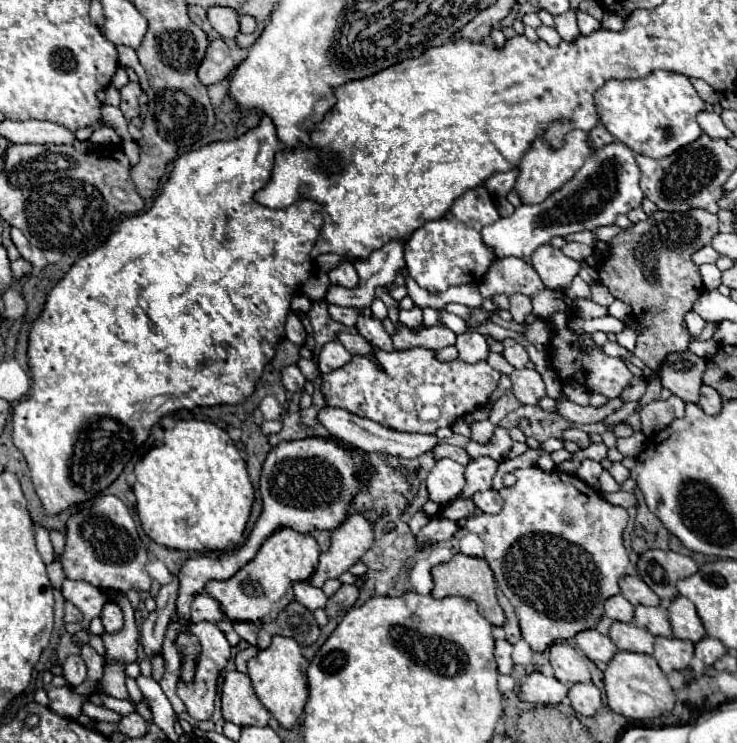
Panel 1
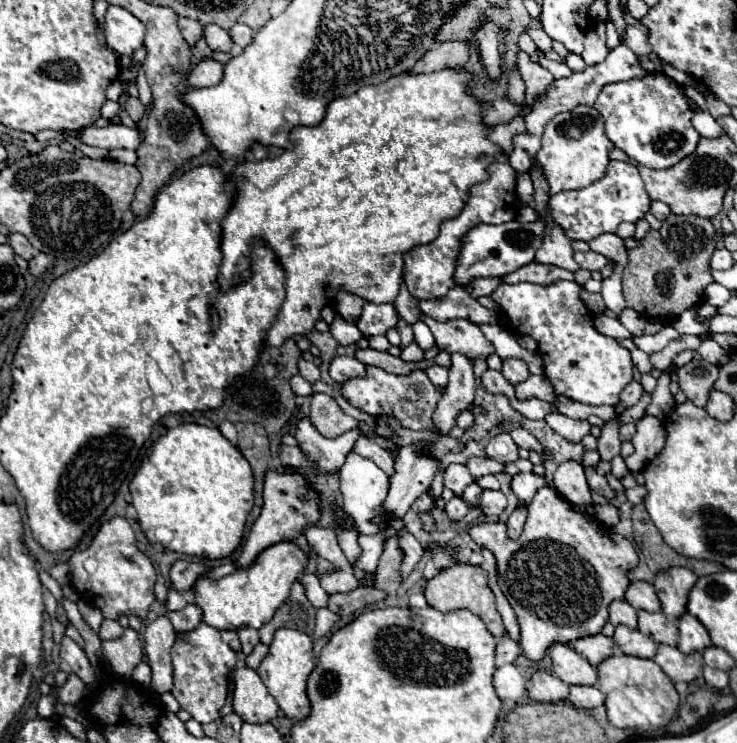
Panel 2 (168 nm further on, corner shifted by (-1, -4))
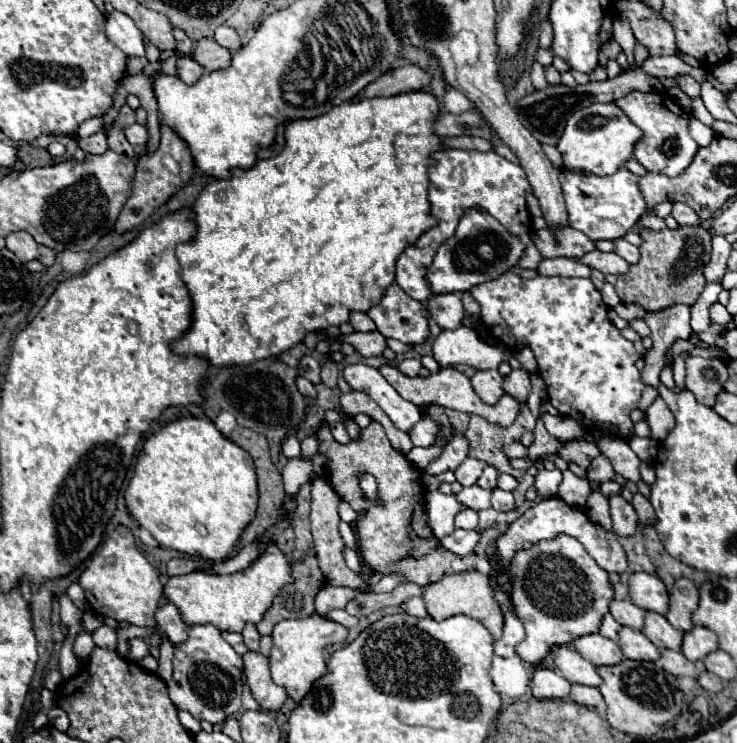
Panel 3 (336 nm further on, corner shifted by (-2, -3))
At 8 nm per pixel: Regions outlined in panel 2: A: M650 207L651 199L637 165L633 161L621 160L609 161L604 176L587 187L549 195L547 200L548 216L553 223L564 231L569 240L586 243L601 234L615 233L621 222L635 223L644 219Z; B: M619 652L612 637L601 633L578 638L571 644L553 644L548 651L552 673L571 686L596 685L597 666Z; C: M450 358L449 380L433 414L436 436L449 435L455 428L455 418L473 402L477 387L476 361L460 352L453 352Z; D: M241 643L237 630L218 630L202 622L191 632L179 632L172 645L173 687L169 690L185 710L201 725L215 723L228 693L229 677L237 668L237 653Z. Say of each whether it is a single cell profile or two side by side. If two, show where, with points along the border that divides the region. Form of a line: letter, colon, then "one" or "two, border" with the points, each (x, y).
A: one
B: two, border (570, 644), (572, 648), (596, 667)
C: one
D: two, border (221, 630), (221, 638), (235, 652)

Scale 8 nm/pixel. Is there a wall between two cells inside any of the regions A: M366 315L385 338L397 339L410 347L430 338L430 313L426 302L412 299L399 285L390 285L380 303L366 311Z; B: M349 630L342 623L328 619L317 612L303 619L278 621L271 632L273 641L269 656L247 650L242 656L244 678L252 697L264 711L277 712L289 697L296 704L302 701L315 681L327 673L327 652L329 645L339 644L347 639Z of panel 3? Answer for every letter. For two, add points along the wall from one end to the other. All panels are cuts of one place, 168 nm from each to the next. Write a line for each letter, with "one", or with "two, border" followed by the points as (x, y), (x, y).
A: one
B: two, border (268, 656), (270, 677), (284, 688), (288, 696)

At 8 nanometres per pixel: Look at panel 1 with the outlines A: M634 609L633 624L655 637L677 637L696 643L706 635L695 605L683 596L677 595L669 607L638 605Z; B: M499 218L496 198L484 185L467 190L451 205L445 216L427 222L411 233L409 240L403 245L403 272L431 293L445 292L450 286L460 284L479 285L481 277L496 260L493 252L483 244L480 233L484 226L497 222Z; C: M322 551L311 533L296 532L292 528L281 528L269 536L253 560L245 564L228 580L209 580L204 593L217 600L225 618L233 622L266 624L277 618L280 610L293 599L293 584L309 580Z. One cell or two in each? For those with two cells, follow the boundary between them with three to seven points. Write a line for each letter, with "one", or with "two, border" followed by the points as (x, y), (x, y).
A: two, border (668, 607), (668, 619), (674, 636)
B: one
C: one

